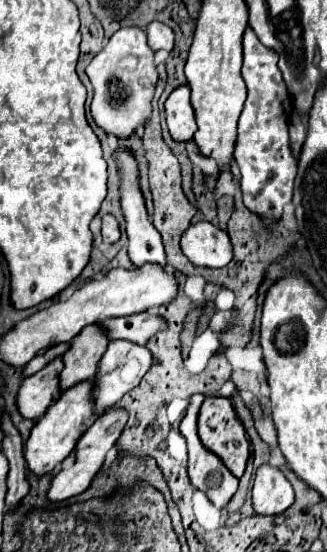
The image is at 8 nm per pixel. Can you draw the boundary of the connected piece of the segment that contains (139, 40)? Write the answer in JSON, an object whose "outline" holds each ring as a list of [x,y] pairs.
{"outline":[[[152,22],[148,26],[148,42],[146,32],[140,30],[138,26],[124,26],[108,40],[102,52],[94,56],[94,60],[86,68],[86,74],[94,86],[94,100],[90,110],[96,124],[104,132],[112,132],[118,138],[128,138],[138,126],[146,124],[152,110],[150,100],[154,94],[154,86],[158,82],[152,50],[172,50],[172,46],[174,46],[172,28],[162,22]]]}

